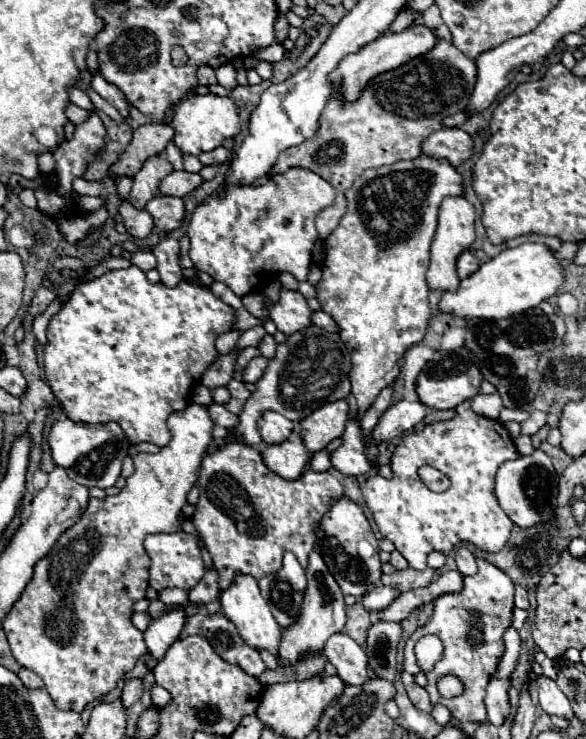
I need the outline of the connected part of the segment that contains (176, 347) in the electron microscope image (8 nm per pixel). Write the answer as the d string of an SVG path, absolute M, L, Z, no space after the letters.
M137 265L79 283L69 301L51 317L47 325L47 345L43 371L63 413L77 423L115 421L125 431L131 445L149 441L165 447L171 439L167 417L189 405L193 387L207 367L219 357L215 341L227 333L237 315L235 309L211 293L209 287L183 279L177 287L149 283Z

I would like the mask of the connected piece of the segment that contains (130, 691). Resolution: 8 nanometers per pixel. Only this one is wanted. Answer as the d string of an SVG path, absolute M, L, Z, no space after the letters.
M129 679L123 687L123 693L121 693L123 707L129 709L133 703L137 703L141 693L143 693L143 679Z

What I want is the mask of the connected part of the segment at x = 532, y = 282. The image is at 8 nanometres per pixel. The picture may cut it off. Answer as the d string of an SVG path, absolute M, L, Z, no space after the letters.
M523 243L501 251L497 257L481 263L469 277L459 281L457 291L443 291L439 301L441 313L451 313L461 319L505 319L519 315L529 307L537 307L559 291L563 283L563 269L545 245Z

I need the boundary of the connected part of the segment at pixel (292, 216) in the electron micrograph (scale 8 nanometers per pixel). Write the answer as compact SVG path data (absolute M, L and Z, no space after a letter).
M289 169L283 175L271 177L269 183L259 187L233 187L225 185L217 195L209 195L205 201L197 203L187 235L191 239L189 257L197 269L209 273L215 281L223 281L229 289L243 297L255 287L267 285L275 273L291 273L297 281L307 279L307 269L311 263L311 249L317 241L315 215L331 205L335 199L335 189L317 173L309 169Z

